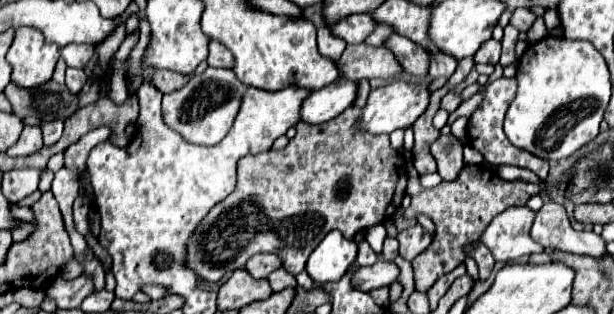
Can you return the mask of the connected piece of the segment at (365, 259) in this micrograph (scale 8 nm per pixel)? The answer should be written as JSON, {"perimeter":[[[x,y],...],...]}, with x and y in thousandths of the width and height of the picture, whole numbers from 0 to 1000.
{"perimeter":[[[591,764],[591,771],[585,777],[585,803],[581,803],[578,841],[585,841],[585,847],[604,847],[604,841],[611,841],[614,828],[617,828],[617,815],[604,796],[604,783],[598,777],[598,764]]]}

